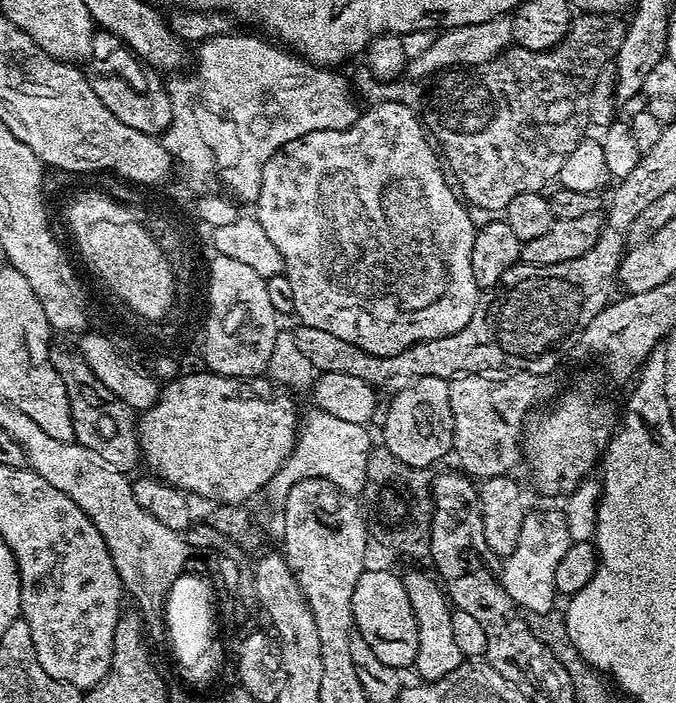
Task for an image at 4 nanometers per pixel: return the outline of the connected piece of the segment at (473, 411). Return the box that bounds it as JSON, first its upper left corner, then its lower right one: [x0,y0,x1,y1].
[449,372,542,481]

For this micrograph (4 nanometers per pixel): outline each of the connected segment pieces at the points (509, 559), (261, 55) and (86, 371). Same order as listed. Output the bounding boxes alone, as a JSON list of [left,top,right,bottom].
[[498,507,572,612],[162,35,358,201],[48,339,142,474]]

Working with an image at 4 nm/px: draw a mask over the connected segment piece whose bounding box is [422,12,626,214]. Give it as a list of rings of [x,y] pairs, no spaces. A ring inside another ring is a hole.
[[[586,12],[577,15],[573,19],[570,30],[562,38],[562,42],[558,42],[550,50],[535,52],[534,50],[509,46],[498,53],[490,62],[482,62],[473,68],[453,68],[435,77],[434,83],[436,85],[433,86],[432,93],[429,94],[428,101],[424,104],[424,112],[422,111],[422,123],[427,135],[438,145],[439,151],[442,153],[443,163],[446,165],[447,171],[454,177],[454,180],[454,175],[456,175],[457,181],[455,180],[455,183],[458,185],[459,195],[473,209],[485,208],[488,212],[494,212],[490,214],[503,213],[505,206],[510,202],[510,198],[518,198],[518,194],[539,192],[547,189],[547,184],[551,180],[553,183],[559,177],[562,170],[562,162],[566,162],[570,150],[574,150],[574,146],[578,146],[580,141],[585,139],[586,132],[584,132],[584,127],[588,128],[590,124],[588,119],[588,95],[591,93],[591,86],[595,76],[599,74],[604,64],[615,61],[618,54],[618,46],[622,46],[626,24],[623,19],[621,21],[620,19],[621,17],[616,14]]]

